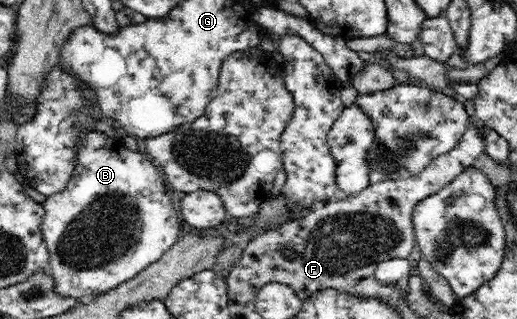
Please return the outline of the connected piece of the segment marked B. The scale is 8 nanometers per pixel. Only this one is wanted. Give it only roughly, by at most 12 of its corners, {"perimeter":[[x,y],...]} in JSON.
{"perimeter":[[80,133],[42,203],[47,269],[89,300],[185,229],[147,155]]}

